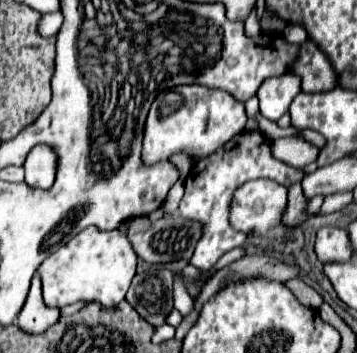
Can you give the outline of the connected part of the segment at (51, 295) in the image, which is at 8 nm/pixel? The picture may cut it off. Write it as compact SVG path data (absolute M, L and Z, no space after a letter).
M96 226L82 230L76 238L60 246L52 256L48 256L40 268L38 276L42 280L44 302L48 306L68 306L78 300L100 302L106 308L118 306L136 274L136 252L124 232L112 230L104 232Z

